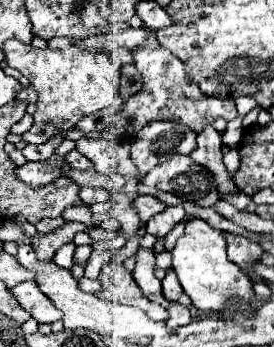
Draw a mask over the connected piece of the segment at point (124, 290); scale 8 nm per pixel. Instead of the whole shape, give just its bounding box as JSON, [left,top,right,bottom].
[95,262,165,320]

